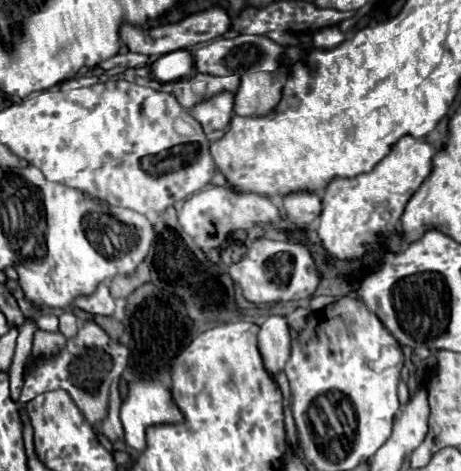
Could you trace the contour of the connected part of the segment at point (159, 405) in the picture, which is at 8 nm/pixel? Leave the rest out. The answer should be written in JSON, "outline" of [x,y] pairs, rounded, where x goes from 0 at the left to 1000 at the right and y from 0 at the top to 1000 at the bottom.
{"outline":[[[304,807],[304,811],[286,811],[282,815],[278,845],[269,849],[265,870],[260,870],[260,887],[265,887],[265,904],[269,904],[273,943],[282,951],[299,955],[299,960],[317,955],[317,909],[321,904],[399,896],[399,879],[382,862],[382,854],[373,845],[373,832],[364,824],[356,824],[347,811],[334,811],[334,807]]]}

